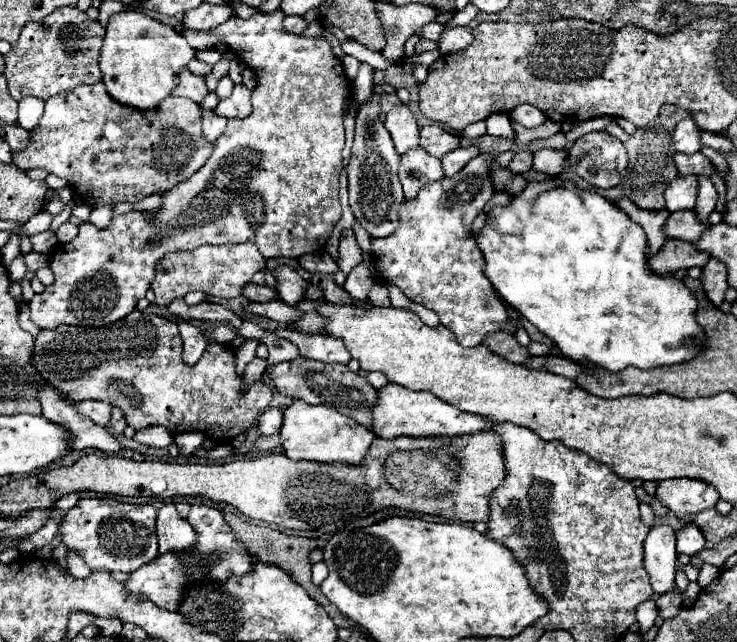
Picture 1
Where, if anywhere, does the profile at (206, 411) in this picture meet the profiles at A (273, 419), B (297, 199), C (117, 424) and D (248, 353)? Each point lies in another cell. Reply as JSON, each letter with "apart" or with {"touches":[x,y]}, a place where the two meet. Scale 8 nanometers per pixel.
{"A":{"touches":[259,414]},"B":{"touches":[88,326]},"C":{"touches":[122,413]},"D":{"touches":[235,365]}}

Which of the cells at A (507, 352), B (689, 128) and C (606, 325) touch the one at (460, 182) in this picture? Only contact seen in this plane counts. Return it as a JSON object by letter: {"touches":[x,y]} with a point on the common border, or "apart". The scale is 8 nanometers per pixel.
{"A":{"touches":[487,333]},"B":"apart","C":{"touches":[483,263]}}

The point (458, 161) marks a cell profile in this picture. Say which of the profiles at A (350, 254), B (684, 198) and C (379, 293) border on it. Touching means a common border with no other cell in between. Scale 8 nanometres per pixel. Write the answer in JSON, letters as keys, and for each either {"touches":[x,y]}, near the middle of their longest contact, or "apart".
{"A":"apart","B":"apart","C":"apart"}

